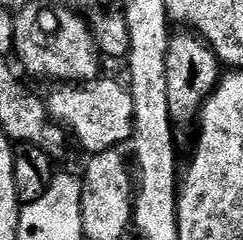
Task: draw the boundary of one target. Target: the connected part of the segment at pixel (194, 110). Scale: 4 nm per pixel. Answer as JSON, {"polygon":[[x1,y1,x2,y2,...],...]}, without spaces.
{"polygon":[[189,30,170,35,167,52,167,106,178,133,198,123,206,100,218,91,223,80,223,65,208,42]]}

